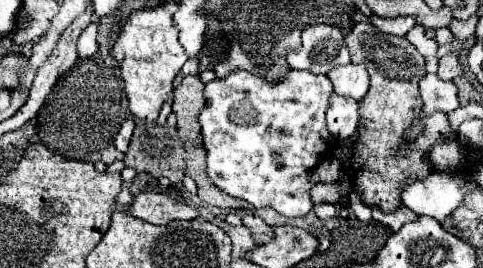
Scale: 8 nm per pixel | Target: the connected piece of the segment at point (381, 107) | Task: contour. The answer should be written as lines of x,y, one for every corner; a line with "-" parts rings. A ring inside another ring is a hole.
367,20
355,22
351,32
345,34
345,46
351,54
351,62
365,64
371,76
371,88
361,100
361,124
359,140
351,148
343,148
343,156
351,162
349,174
353,184
363,192
363,198
369,206
377,204
385,214
395,212
399,204
399,194
407,184
413,184
417,178
425,178
431,172
429,148
439,142
447,132
447,114
421,116
421,96
419,80
425,76
425,58
417,48
401,36
391,36
377,30
-
413,120
425,122
425,132
417,138
415,148
405,154
395,154
393,150
403,142
405,128

